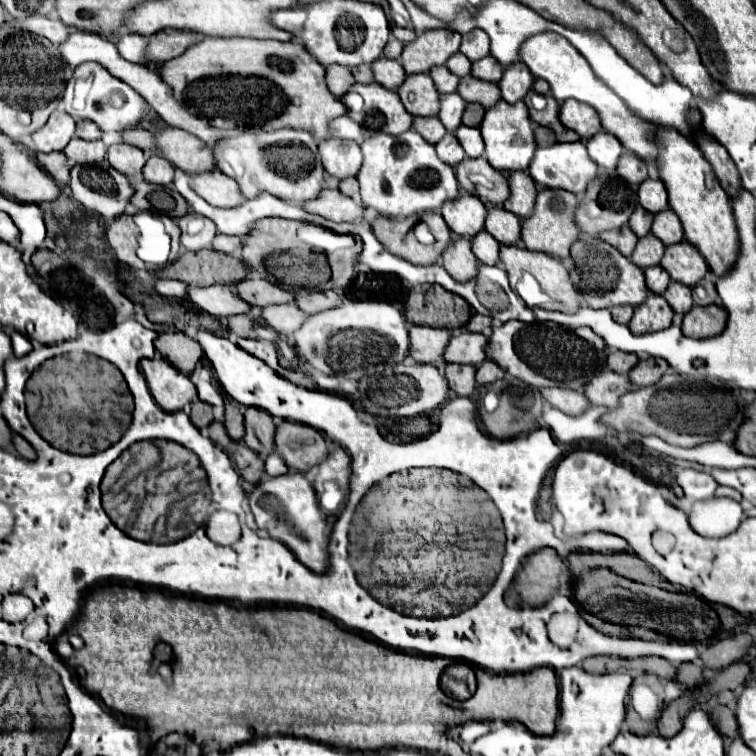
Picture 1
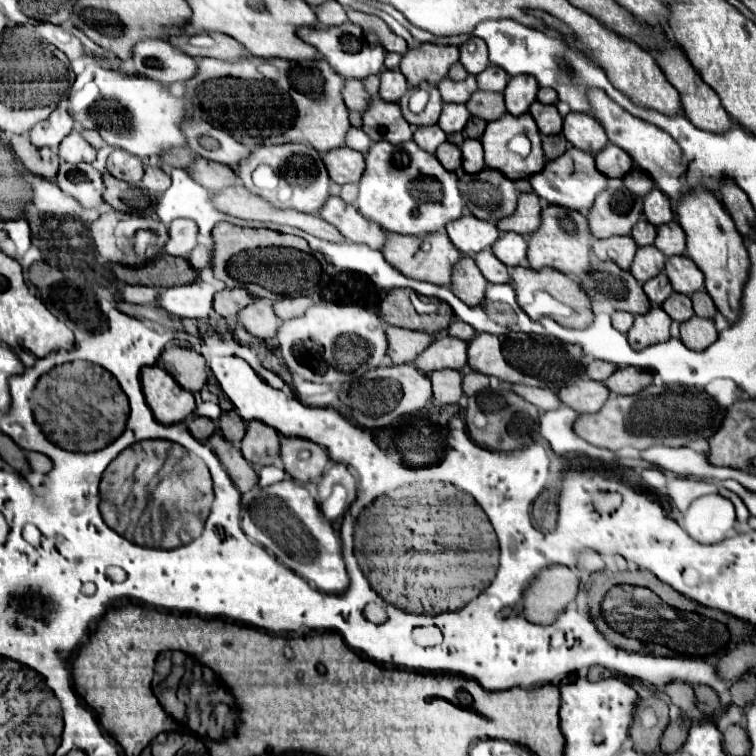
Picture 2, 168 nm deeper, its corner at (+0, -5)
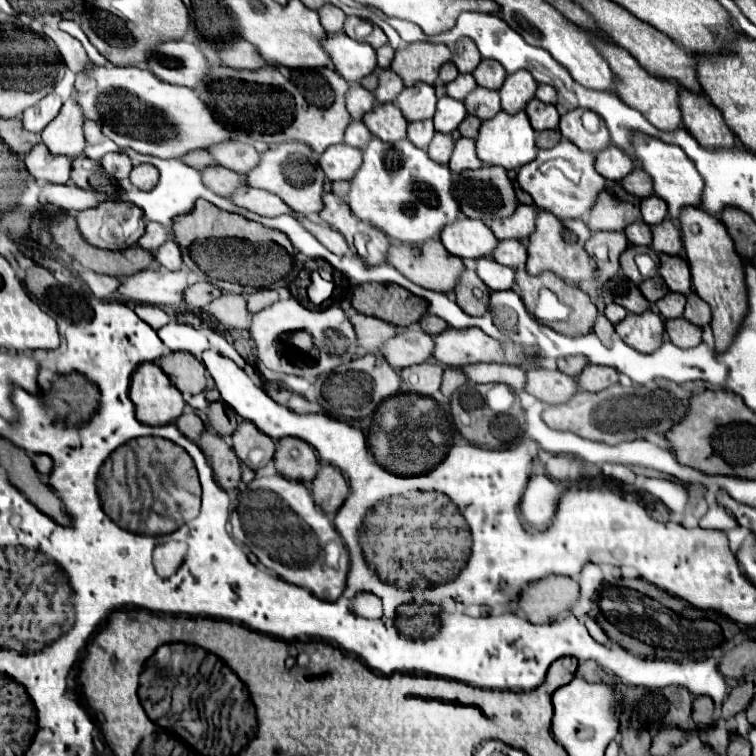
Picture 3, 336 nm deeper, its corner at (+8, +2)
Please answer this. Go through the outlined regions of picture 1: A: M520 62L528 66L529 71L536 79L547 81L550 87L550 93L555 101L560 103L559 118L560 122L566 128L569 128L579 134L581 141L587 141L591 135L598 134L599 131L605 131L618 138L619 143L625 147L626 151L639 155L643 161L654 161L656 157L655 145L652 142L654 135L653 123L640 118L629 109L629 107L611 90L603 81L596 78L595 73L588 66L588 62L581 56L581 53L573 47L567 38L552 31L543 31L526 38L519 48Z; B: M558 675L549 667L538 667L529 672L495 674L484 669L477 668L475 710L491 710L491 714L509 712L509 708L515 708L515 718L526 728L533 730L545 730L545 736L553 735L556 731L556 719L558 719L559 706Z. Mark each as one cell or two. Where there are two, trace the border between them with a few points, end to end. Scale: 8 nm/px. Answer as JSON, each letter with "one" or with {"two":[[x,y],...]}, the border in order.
{"A":{"two":[[560,103],[568,98],[584,101],[595,111],[602,130]]},"B":"one"}

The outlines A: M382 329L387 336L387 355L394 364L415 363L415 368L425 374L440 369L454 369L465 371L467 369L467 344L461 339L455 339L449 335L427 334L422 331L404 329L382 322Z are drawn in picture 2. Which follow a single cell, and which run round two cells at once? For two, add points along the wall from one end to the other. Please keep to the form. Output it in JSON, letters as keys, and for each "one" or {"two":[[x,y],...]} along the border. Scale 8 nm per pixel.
{"A":{"two":[[430,334],[430,342],[412,360],[413,362]]}}

